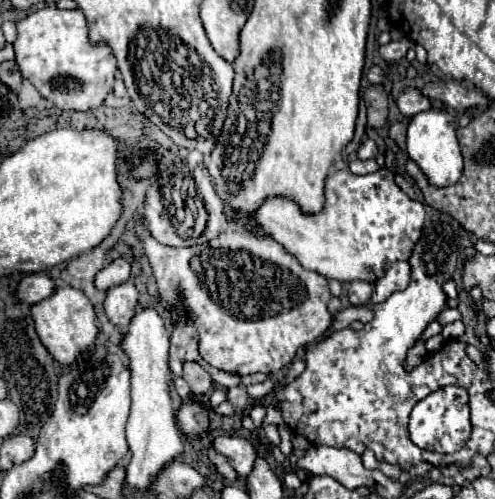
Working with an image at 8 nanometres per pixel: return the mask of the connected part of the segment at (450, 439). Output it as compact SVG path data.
M444 387L430 393L426 399L418 401L412 409L408 423L410 439L420 447L436 453L454 453L466 445L470 439L470 413L468 413L468 395L462 387Z

